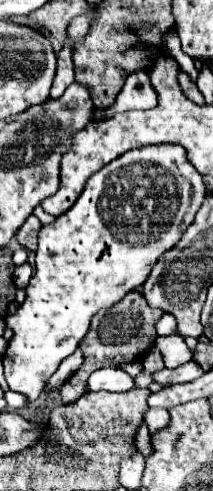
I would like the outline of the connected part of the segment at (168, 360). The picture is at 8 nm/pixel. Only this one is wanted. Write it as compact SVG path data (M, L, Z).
M167 335L167 337L157 337L155 339L155 347L161 351L165 367L173 369L179 367L181 363L187 363L191 359L191 351L185 345L181 335Z

